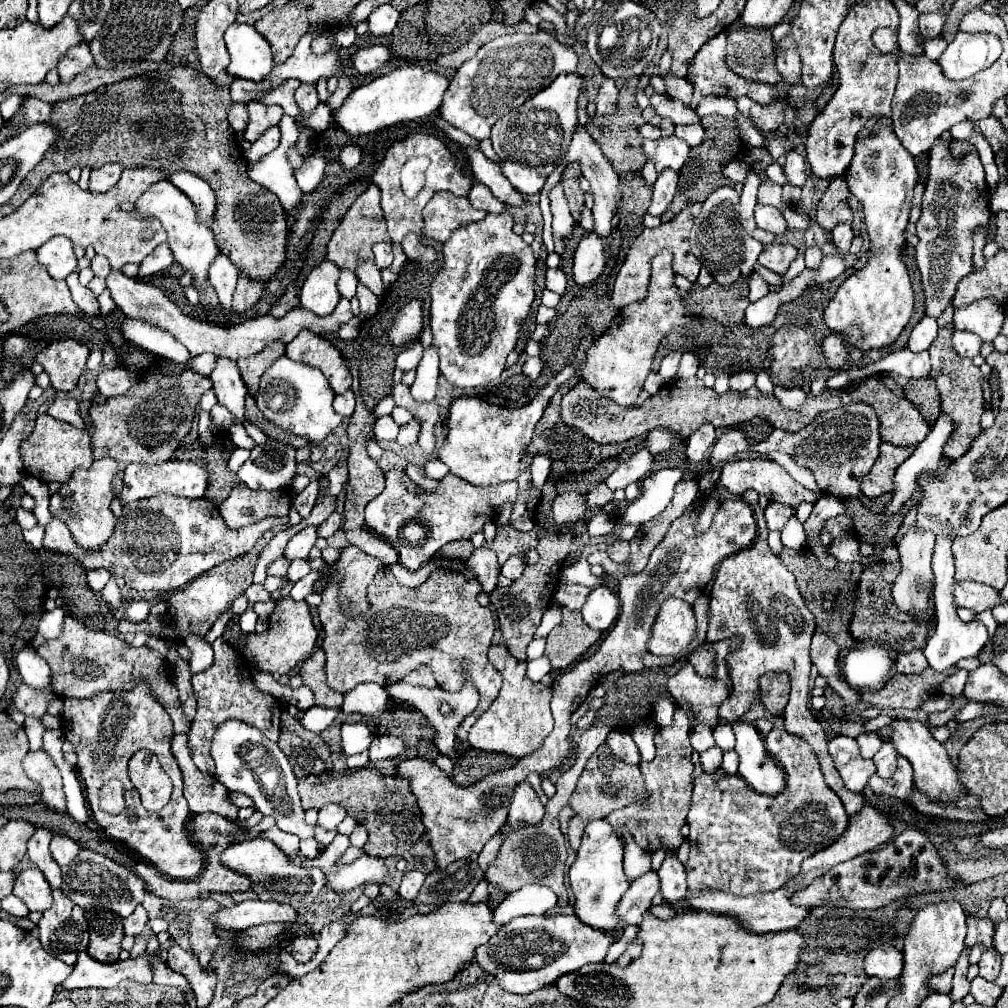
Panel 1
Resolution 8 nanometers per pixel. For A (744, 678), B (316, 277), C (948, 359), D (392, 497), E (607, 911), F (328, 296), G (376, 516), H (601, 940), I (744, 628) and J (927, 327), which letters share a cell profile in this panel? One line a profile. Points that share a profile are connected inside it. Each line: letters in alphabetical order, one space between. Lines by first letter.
A I
B F
C
D G
E
H
J

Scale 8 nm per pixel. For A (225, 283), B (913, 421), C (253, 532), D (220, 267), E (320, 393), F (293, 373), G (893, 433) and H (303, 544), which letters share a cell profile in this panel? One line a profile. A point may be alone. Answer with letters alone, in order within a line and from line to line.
A D
B G
C
E F
H

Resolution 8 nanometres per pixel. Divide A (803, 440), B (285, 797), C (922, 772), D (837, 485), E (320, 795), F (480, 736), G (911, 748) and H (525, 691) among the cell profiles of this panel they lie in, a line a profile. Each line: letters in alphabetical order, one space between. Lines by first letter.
A D
B
C G
E
F H

